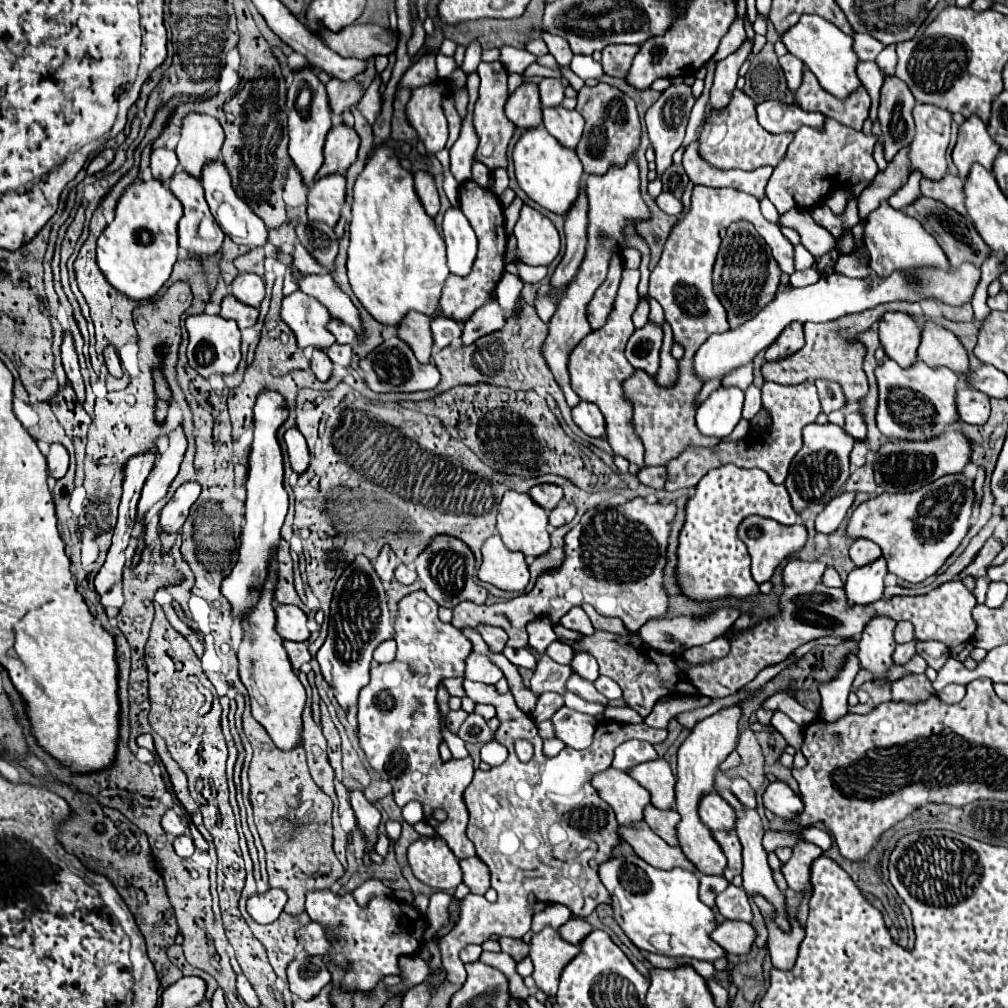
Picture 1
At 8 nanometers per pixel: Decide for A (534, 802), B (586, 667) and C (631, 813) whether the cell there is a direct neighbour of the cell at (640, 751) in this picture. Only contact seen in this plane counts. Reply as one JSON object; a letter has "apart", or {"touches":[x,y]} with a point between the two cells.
{"A":{"touches":[626,741]},"B":"apart","C":{"touches":[618,769]}}

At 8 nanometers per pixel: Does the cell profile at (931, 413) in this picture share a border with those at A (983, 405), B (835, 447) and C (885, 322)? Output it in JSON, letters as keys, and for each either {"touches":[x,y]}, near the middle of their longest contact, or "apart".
{"A":{"touches":[955,408]},"B":"apart","C":{"touches":[899,364]}}

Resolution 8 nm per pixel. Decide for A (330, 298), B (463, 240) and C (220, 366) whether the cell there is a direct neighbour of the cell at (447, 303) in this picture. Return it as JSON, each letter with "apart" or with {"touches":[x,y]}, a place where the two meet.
{"A":"apart","B":{"touches":[476,244]},"C":"apart"}

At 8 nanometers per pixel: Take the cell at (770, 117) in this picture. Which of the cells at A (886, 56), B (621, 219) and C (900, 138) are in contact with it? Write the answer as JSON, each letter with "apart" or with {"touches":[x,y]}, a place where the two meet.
{"A":"apart","B":"apart","C":"apart"}

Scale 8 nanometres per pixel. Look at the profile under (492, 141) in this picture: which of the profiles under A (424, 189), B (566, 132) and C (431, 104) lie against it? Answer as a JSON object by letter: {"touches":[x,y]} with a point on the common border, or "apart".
{"A":"apart","B":"apart","C":"apart"}

